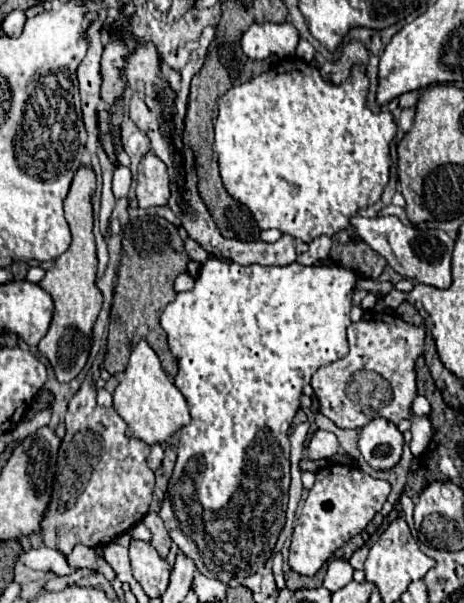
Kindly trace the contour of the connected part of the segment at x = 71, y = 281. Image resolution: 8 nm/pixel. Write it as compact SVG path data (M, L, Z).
M81 166L75 172L69 194L65 198L65 220L71 228L73 242L69 250L55 260L53 268L47 270L45 278L39 282L39 286L47 290L55 302L53 320L49 332L39 342L39 352L49 358L59 382L71 382L83 370L91 350L93 326L97 322L103 304L101 290L95 284L97 256L93 238L93 192L95 192L95 172L91 166Z

